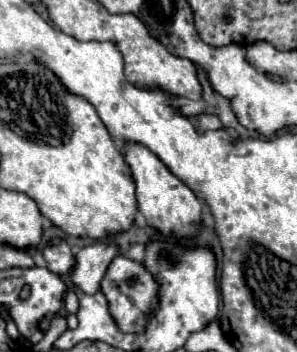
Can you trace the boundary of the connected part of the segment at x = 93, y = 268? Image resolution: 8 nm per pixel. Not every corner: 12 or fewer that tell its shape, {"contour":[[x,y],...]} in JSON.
{"contour":[[108,243],[80,249],[70,275],[88,295],[100,281],[116,253]]}

